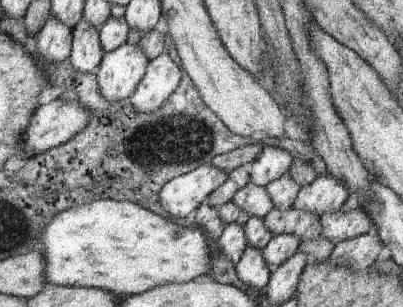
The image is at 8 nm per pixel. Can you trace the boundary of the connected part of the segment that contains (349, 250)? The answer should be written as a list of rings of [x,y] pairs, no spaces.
[[[372,224],[366,234],[335,244],[334,250],[331,252],[332,264],[346,266],[354,272],[374,267],[377,253],[384,247],[377,230]]]

